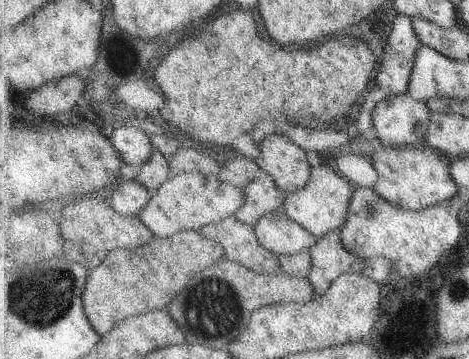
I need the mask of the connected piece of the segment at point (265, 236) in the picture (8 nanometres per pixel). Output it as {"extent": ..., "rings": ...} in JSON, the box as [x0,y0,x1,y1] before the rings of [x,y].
{"extent":[256,206,320,256],"rings":[[[285,206],[266,214],[256,229],[263,246],[280,256],[311,251],[320,241],[315,233],[288,215]]]}

